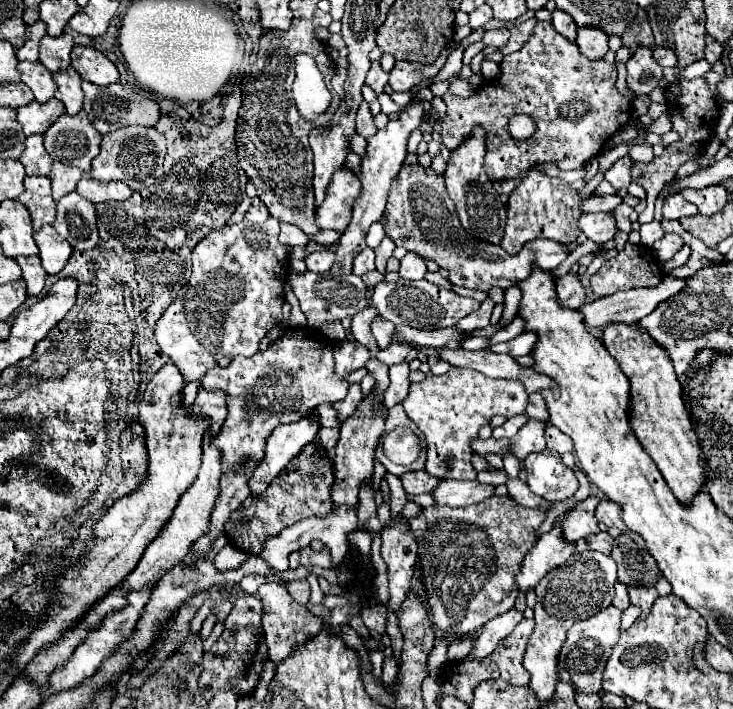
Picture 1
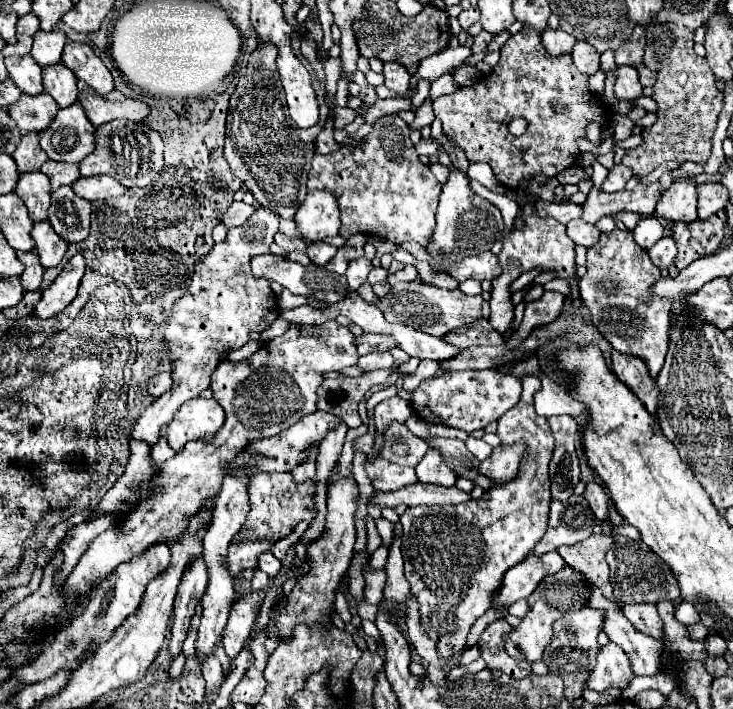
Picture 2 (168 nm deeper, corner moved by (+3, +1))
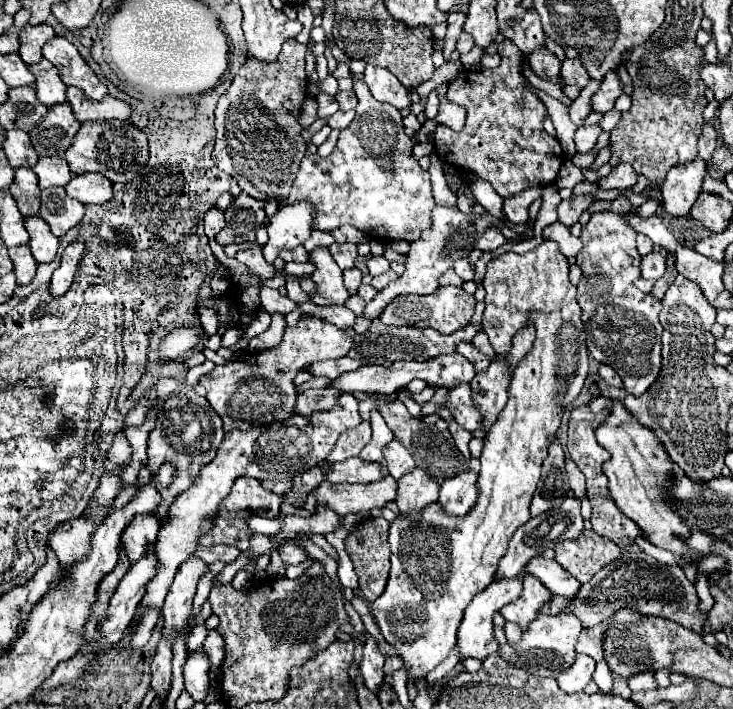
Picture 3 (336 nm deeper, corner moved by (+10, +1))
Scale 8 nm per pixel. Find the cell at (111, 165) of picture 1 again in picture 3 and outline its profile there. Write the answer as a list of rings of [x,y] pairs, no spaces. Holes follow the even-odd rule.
[[[106,120],[106,122],[82,122],[78,134],[74,136],[72,146],[64,154],[70,172],[98,172],[108,176],[112,182],[128,182],[136,176],[140,168],[148,162],[148,140],[146,134],[140,132],[128,120]]]

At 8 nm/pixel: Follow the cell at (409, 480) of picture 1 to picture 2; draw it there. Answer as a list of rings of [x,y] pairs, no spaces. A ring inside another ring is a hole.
[[[377,456],[375,460],[367,458],[365,470],[367,470],[373,486],[383,492],[395,492],[395,490],[401,490],[401,488],[417,482],[415,468],[397,466],[393,462],[383,460],[381,456]]]

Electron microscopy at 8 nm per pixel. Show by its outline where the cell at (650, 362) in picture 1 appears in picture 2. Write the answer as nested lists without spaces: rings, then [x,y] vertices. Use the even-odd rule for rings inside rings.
[[[611,352],[611,370],[619,376],[619,380],[629,386],[635,396],[645,404],[647,412],[655,418],[659,406],[659,390],[655,378],[649,374],[645,360],[639,356],[623,356],[621,352]]]

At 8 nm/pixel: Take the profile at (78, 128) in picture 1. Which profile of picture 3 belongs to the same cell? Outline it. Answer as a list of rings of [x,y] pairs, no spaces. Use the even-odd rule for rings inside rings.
[[[54,104],[42,122],[30,130],[30,140],[38,156],[64,156],[78,130],[80,122],[74,120],[70,104]]]

